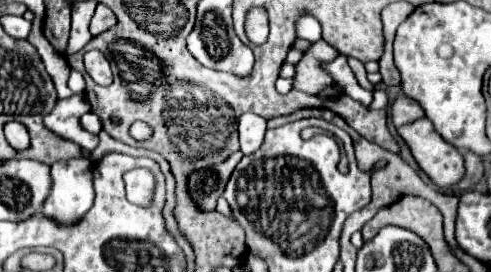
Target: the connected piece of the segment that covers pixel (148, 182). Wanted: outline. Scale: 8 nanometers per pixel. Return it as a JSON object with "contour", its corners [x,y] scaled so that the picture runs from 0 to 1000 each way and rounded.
{"contour":[[[267,625],[253,651],[257,710],[285,710],[283,721],[271,721],[273,746],[285,757],[299,757],[312,721],[312,640],[303,625]]]}

